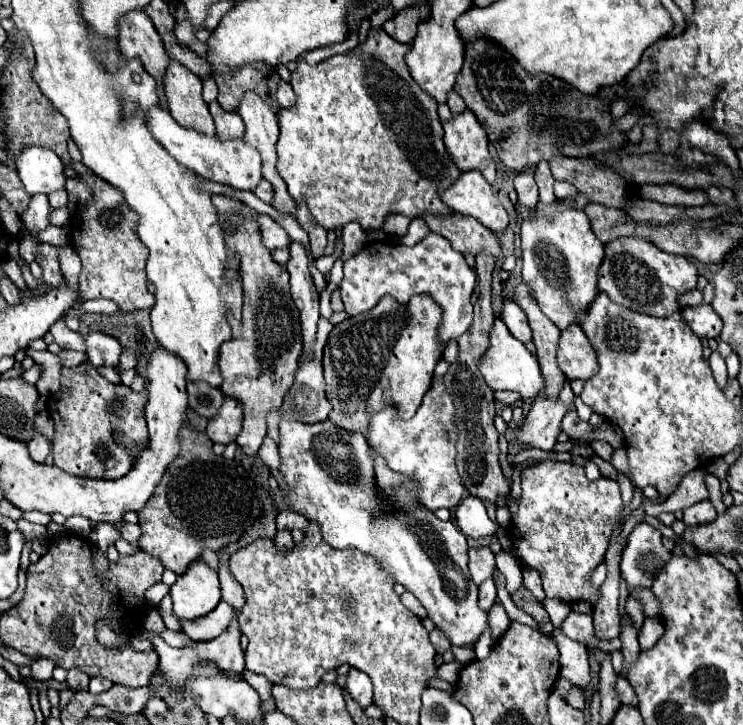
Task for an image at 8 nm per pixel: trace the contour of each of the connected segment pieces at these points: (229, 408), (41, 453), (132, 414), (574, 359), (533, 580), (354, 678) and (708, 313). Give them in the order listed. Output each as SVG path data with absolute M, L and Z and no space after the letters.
M224 398L222 408L206 426L206 436L210 436L212 442L220 442L226 446L236 440L240 428L242 428L242 406L232 398Z
M36 434L30 442L28 442L28 450L34 462L44 462L48 452L50 452L50 440L42 434Z
M84 362L76 368L62 368L62 388L46 402L46 410L54 420L52 458L58 468L80 478L120 478L132 464L132 452L120 446L114 434L124 434L130 440L144 440L144 406L148 392L134 392L130 386L112 384L98 374L98 370Z
M570 324L560 338L558 366L568 380L588 380L598 372L596 352L578 324Z
M524 568L524 586L534 594L534 598L538 602L542 602L546 598L542 584L540 584L540 574L534 568Z
M352 668L352 670L348 672L348 680L346 680L344 690L346 690L362 708L366 708L366 706L372 704L372 682L370 682L370 678L368 678L364 672Z
M710 304L682 308L682 318L698 338L716 338L722 330L722 320Z

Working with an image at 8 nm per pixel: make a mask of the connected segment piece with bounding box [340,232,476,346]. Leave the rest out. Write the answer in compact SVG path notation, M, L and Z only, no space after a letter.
M430 232L414 246L368 242L356 256L344 262L344 278L340 294L344 310L354 316L372 310L384 296L392 296L400 304L408 304L414 294L428 294L442 308L442 322L438 338L442 346L450 340L458 340L472 324L472 302L470 296L476 286L476 274L466 264L464 256L452 248L452 244Z

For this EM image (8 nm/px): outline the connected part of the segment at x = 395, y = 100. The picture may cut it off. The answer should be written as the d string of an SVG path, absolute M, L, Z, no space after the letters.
M370 28L368 38L358 44L354 50L348 50L344 54L332 56L330 60L318 64L318 66L310 66L306 64L302 58L298 58L298 68L292 72L292 88L296 92L296 104L294 108L288 110L280 110L278 114L278 124L280 124L280 140L278 140L278 172L284 178L284 182L288 184L288 192L290 196L300 202L302 196L308 204L308 210L312 212L312 216L318 220L318 224L326 230L334 230L336 226L344 226L350 220L356 220L364 230L370 228L380 228L384 224L384 218L388 214L404 214L408 218L416 218L424 212L434 212L434 214L452 214L450 208L440 200L440 192L450 188L450 184L460 176L460 170L454 166L454 162L450 160L444 142L442 142L442 124L438 120L438 104L434 102L434 98L430 100L430 96L412 80L408 66L404 62L406 52L410 50L410 44L402 44L396 42L394 38L390 38L382 28Z

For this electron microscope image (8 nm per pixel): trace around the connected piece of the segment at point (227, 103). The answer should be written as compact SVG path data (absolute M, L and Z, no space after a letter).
M264 62L246 64L242 68L238 68L236 72L228 74L228 76L216 76L214 80L218 84L216 100L224 110L236 112L236 108L246 92L254 92L254 94L262 96L262 100L266 100L270 104L270 108L274 108L274 112L280 110L276 96L274 96L280 76L278 76L276 68L272 68Z

